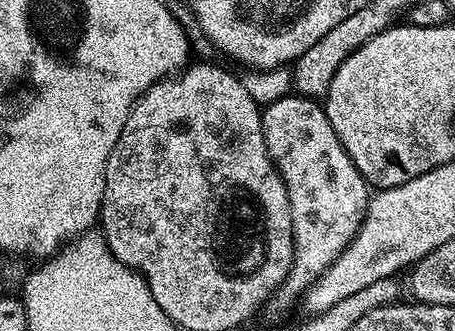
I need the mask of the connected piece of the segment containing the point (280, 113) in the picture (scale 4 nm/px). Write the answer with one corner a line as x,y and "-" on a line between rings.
287,96
276,100
262,110
262,127
270,159
286,185
292,212
294,259
288,276
272,295
275,308
286,310
348,248
364,220
372,190
344,152
332,124
328,124
325,109
315,99

